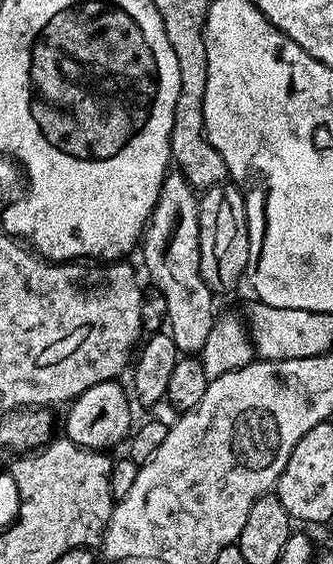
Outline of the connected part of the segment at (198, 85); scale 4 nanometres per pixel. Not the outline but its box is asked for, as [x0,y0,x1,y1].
[170,58,230,193]

